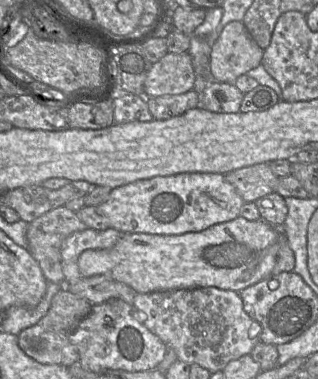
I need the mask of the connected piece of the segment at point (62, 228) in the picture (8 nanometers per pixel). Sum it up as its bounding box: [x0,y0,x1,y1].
[28,206,86,286]

